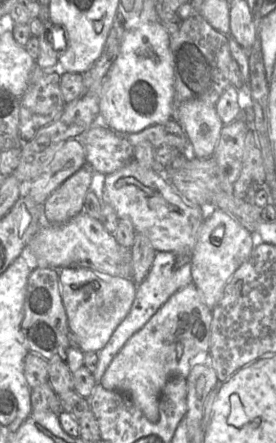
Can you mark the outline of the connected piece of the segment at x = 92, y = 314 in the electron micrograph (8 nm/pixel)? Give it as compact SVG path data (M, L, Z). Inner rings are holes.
M66 267L60 272L60 291L67 314L69 331L74 333L84 352L99 352L117 326L129 313L137 285L132 279L97 275L89 268Z

